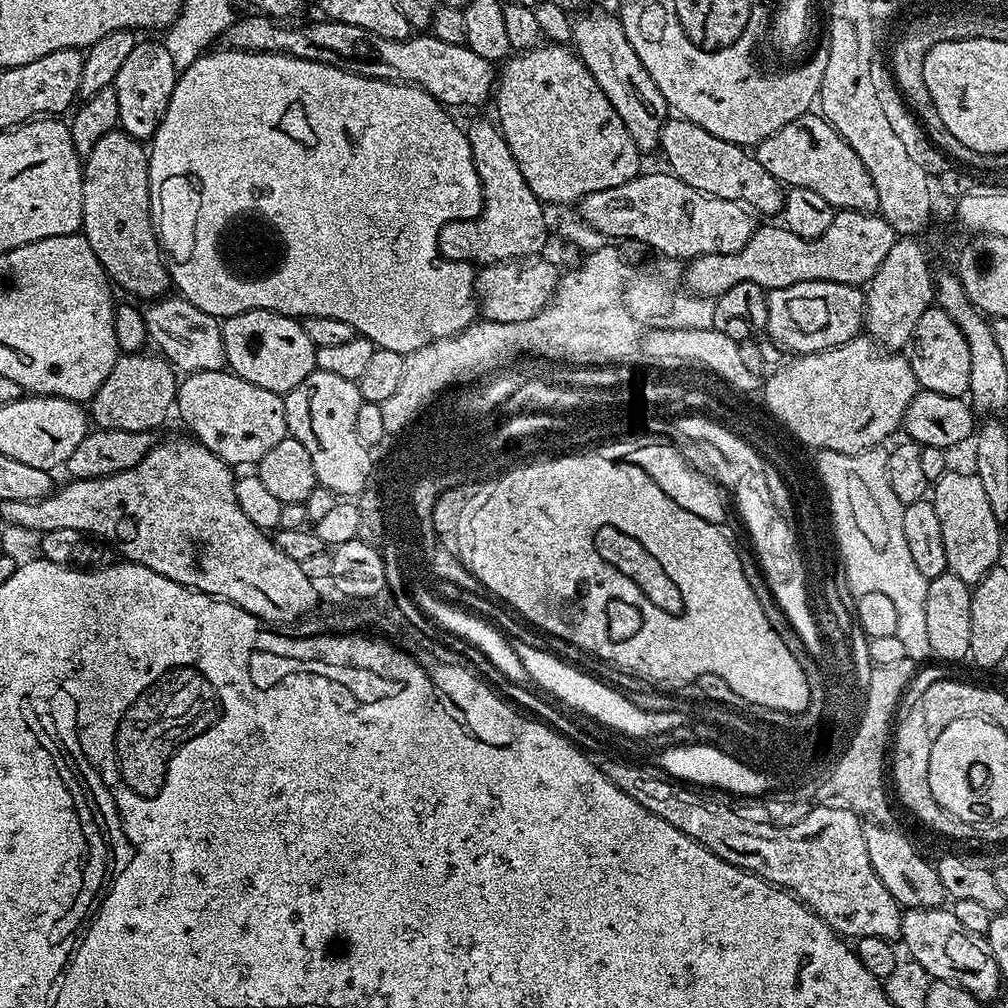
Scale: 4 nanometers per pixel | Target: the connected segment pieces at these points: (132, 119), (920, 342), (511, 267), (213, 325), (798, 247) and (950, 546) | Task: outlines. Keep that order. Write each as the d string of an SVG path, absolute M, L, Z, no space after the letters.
M141 39L137 42L126 62L122 62L122 70L118 70L114 85L118 94L119 127L141 142L151 138L158 130L160 119L166 114L166 106L170 106L170 94L174 94L177 75L174 62L170 59L170 50L166 50L159 39Z
M928 308L922 318L918 318L910 345L910 359L914 378L923 391L959 397L967 393L970 386L970 346L966 346L962 330L954 326L954 318L941 308Z
M523 256L520 260L505 260L501 265L483 265L476 272L479 315L490 322L526 322L526 318L538 314L558 288L556 268L544 259Z
M168 294L160 299L151 299L141 307L141 312L149 341L158 346L157 351L179 373L188 375L190 373L219 372L227 367L225 343L222 341L221 334L221 321L217 317L206 314L205 311L200 310L178 294Z
M837 211L834 222L830 222L830 230L822 234L817 240L798 238L789 228L777 226L772 222L765 226L757 227L752 233L750 242L742 246L734 254L706 254L693 260L687 261L684 272L684 280L687 291L705 298L715 298L730 290L730 286L738 286L738 282L754 282L758 287L771 290L774 288L785 288L794 286L798 282L814 282L825 280L826 282L842 282L843 284L855 284L857 286L867 285L872 276L882 266L882 258L890 254L890 246L898 239L896 232L884 220L883 216L871 212L846 212Z
M949 470L941 480L935 481L930 499L938 513L938 522L942 522L942 546L946 550L948 571L962 578L962 582L976 585L991 568L997 567L1002 532L1002 525L994 518L994 510L990 510L982 482L978 482L971 471Z

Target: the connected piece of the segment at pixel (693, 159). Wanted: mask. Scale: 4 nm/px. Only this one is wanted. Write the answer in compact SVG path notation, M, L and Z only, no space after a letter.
M683 118L665 120L660 131L659 151L664 152L667 171L702 194L738 202L753 213L768 216L764 218L772 218L783 209L785 189L747 147L714 138L710 130L702 130L702 126L694 122Z

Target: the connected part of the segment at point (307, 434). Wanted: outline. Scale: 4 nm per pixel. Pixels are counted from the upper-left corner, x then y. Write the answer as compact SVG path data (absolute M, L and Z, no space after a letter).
M319 370L311 372L294 390L284 396L284 409L286 410L286 426L288 435L293 436L302 446L306 446L310 454L310 462L314 462L314 474L319 487L330 490L338 498L356 498L369 486L374 476L373 463L369 449L358 438L354 430L354 422L358 418L358 406L361 400L354 400L355 380L347 380L339 374L326 374Z

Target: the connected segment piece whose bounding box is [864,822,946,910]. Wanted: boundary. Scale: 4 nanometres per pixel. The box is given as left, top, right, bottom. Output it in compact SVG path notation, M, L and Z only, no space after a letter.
M875 822L869 823L864 829L866 854L870 854L870 866L874 866L874 874L882 878L882 886L890 890L901 909L941 907L945 903L946 893L933 861L928 861L902 833L894 829Z

